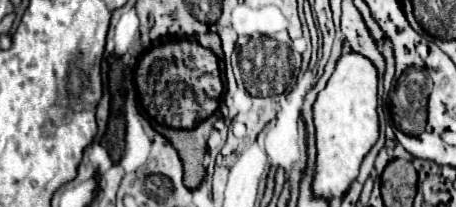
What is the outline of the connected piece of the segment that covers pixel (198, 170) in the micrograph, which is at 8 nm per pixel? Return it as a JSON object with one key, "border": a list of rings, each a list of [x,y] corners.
{"border":[[[220,114],[214,115],[201,121],[195,129],[173,129],[167,125],[161,125],[153,121],[153,127],[169,137],[173,145],[177,145],[177,151],[181,153],[183,165],[185,165],[185,187],[187,189],[197,189],[199,183],[205,177],[205,167],[203,167],[203,157],[207,153],[207,137],[210,136],[214,129],[214,123]]]}

